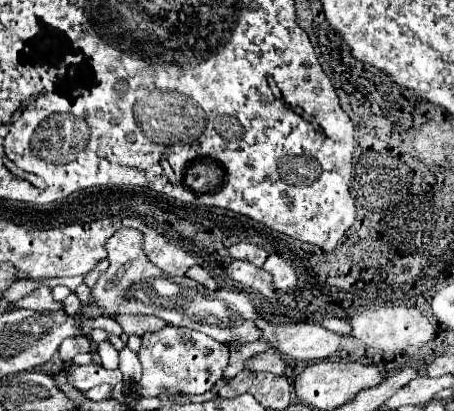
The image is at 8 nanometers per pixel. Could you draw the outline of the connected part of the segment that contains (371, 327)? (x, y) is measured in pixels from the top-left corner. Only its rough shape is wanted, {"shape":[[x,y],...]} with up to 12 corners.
{"shape":[[416,308],[364,310],[352,336],[382,354],[434,340],[438,322]]}

